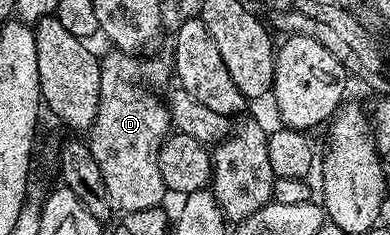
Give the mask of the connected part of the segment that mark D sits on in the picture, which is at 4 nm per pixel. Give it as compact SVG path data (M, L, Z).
M119 49L109 52L100 59L98 113L86 142L90 153L94 153L94 161L98 161L106 197L110 197L117 212L158 207L166 196L162 173L158 173L158 153L170 131L168 108L140 88L148 71L135 54Z

